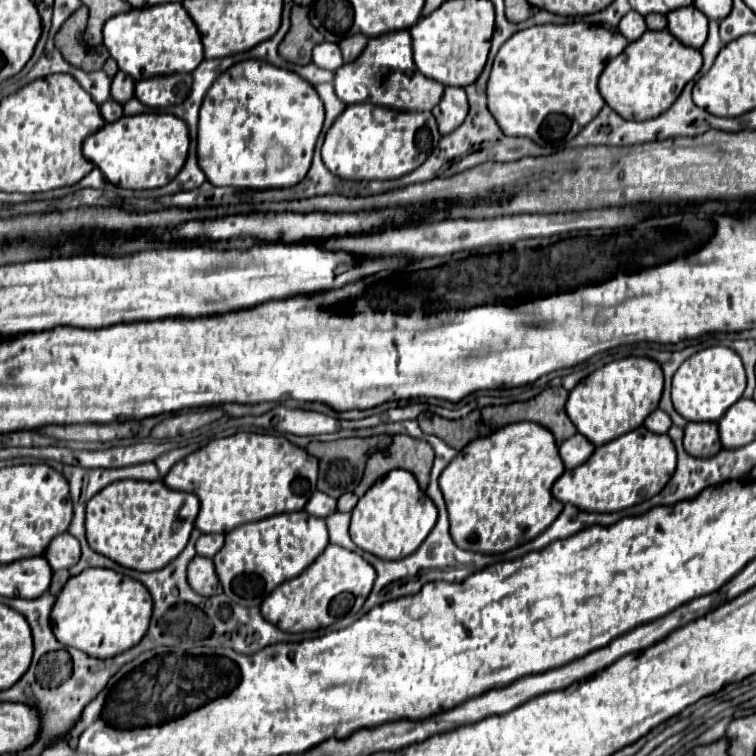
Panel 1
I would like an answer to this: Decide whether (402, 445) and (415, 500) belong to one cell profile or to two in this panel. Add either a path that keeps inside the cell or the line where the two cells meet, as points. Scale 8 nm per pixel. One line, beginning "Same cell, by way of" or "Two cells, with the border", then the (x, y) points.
Two cells, with the border (359, 497), (364, 496), (365, 492), (379, 478), (396, 469), (408, 470), (408, 473), (415, 476), (421, 490), (425, 491)

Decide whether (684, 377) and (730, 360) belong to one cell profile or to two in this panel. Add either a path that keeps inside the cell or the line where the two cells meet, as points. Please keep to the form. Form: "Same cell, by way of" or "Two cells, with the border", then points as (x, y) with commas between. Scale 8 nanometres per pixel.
Same cell, by way of (684, 382), (698, 396), (711, 378), (721, 376), (723, 369)

